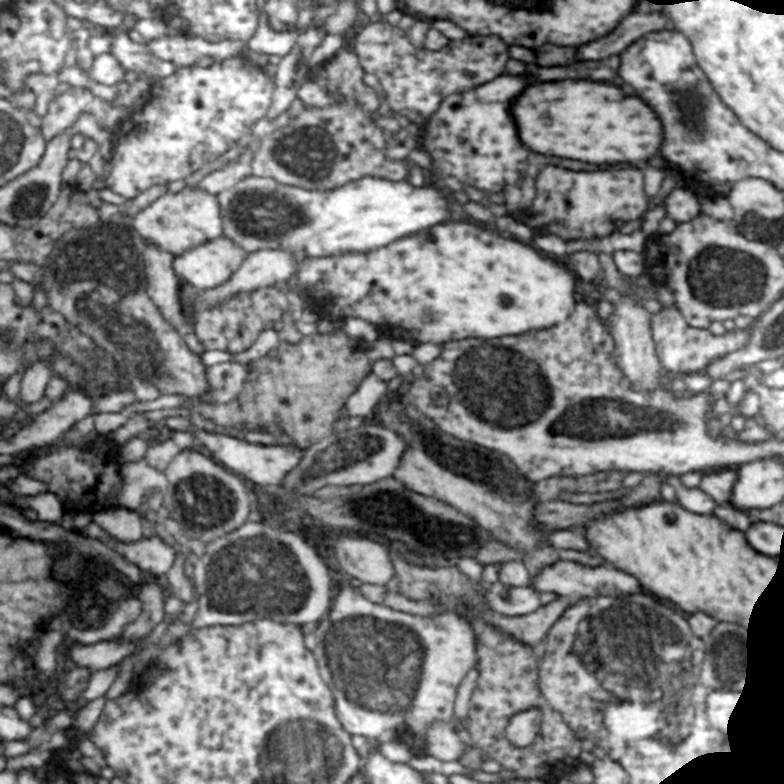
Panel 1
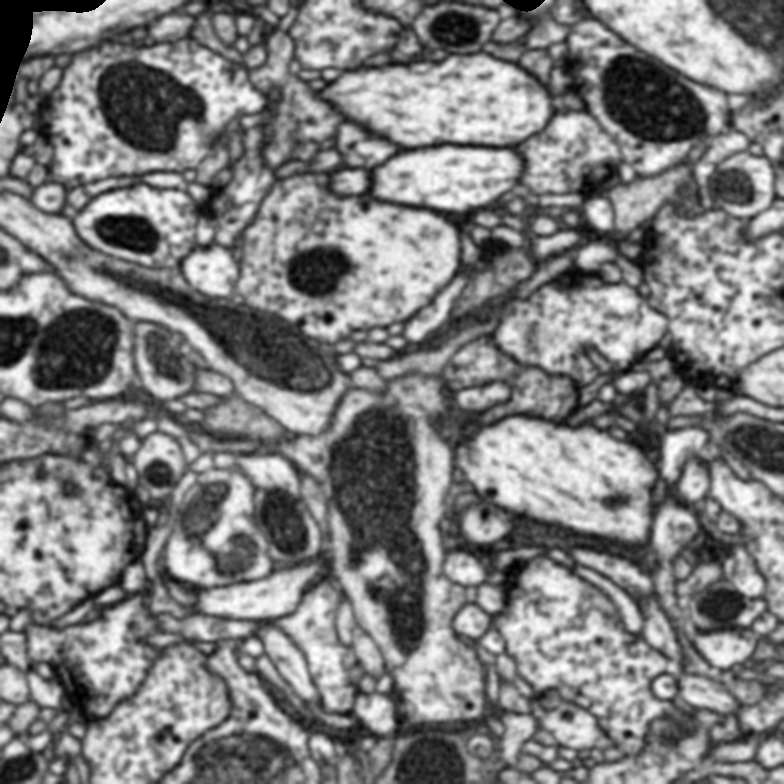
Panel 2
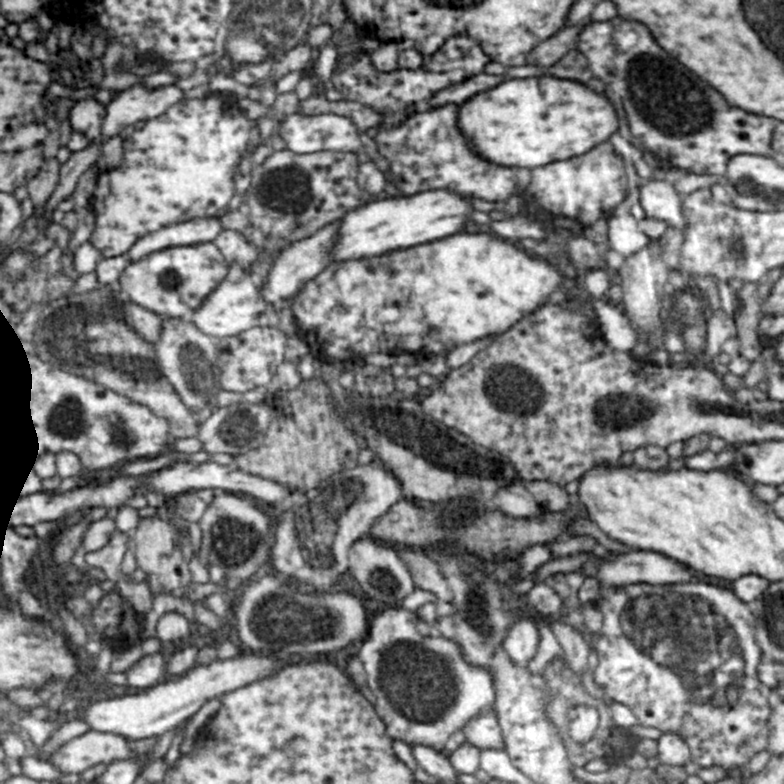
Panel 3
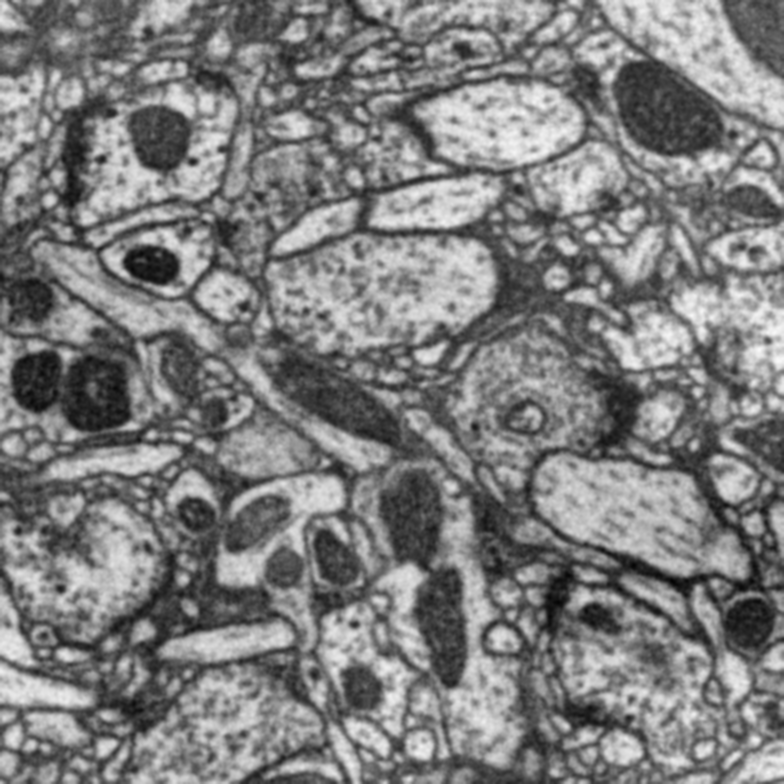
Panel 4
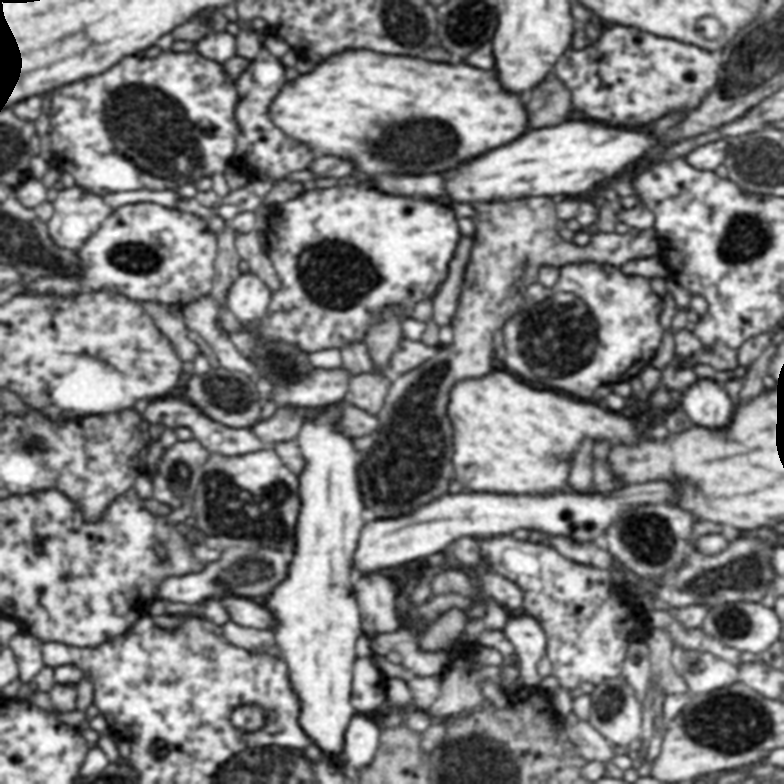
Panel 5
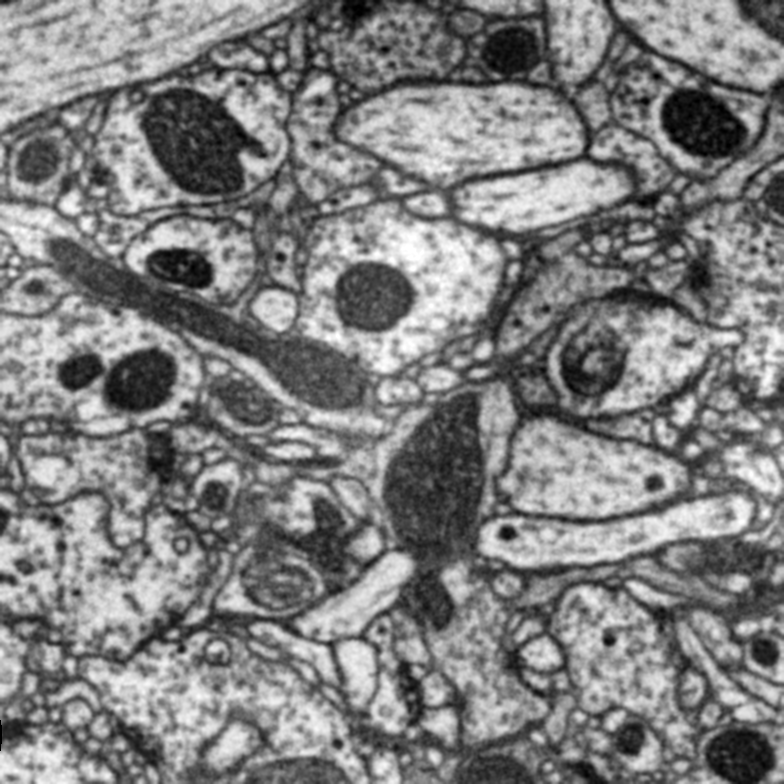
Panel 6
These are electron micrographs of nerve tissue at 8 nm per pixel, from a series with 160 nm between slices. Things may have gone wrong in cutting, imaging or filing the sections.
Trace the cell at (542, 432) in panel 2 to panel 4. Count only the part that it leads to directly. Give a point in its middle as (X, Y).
(661, 519)

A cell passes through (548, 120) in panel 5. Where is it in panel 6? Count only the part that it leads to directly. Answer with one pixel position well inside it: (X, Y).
(593, 99)

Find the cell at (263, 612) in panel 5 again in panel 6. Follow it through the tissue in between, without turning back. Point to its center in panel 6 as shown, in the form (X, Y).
(275, 634)

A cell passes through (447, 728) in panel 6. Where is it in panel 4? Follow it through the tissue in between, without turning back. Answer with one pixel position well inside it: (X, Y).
(419, 745)

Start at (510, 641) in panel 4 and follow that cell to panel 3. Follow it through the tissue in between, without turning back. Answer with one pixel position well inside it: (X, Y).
(522, 639)

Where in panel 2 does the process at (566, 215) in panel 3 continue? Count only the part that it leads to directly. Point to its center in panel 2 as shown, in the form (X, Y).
(575, 152)

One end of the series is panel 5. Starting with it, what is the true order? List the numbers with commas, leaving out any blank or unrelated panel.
5, 6, 2, 4, 3, 1

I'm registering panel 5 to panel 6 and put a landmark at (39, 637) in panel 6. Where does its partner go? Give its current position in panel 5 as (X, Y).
(14, 633)

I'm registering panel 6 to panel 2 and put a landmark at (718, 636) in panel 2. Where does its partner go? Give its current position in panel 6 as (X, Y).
(782, 662)

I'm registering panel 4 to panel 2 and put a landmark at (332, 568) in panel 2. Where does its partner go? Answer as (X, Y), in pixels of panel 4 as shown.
(368, 587)

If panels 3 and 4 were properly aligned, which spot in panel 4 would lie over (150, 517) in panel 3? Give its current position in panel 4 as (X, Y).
(119, 498)

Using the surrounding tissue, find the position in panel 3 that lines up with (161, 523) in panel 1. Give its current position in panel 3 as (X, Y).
(199, 577)

